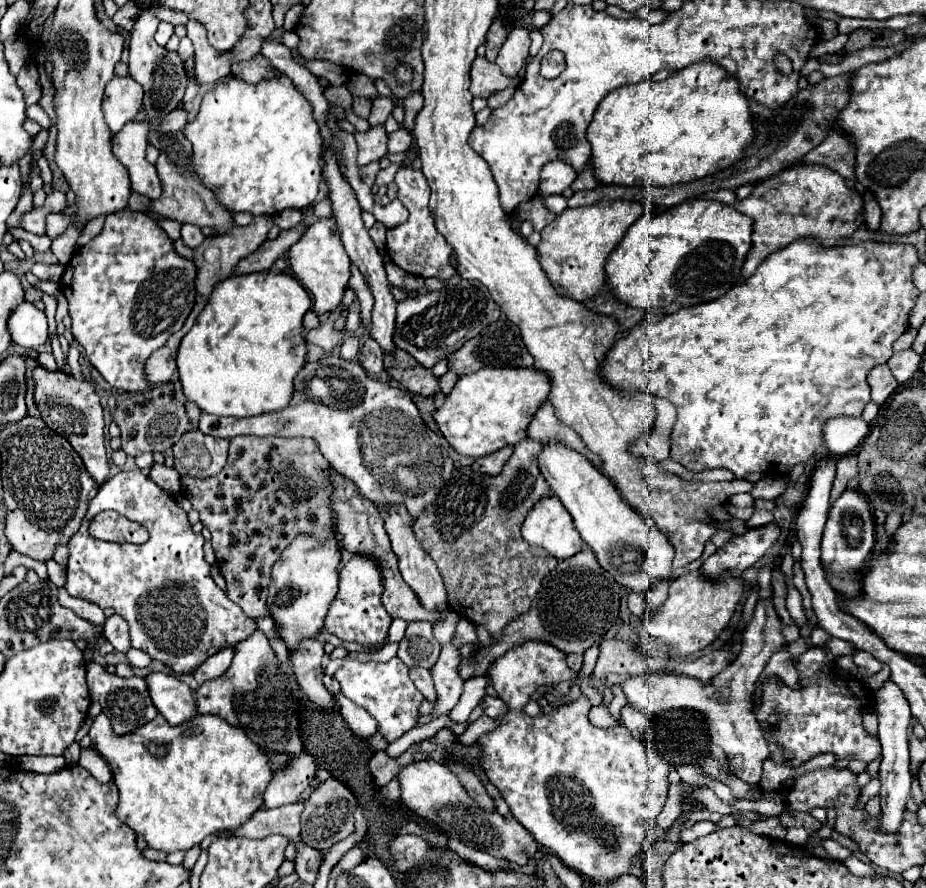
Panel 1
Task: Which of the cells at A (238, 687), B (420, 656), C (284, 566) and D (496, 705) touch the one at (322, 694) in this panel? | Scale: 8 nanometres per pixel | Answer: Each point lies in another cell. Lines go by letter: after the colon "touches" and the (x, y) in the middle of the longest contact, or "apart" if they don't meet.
A: touches (297, 681)
B: apart
C: touches (302, 640)
D: apart

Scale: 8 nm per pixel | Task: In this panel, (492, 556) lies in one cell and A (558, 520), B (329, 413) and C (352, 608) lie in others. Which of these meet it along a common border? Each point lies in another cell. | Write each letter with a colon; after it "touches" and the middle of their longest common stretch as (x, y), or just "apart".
A: touches (526, 540)
B: touches (436, 497)
C: apart

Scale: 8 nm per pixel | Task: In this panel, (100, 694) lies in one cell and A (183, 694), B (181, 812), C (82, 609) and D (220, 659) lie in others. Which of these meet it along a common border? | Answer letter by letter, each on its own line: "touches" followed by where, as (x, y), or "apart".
A: touches (150, 695)
B: touches (128, 732)
C: apart
D: apart

